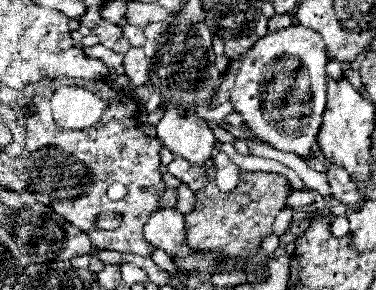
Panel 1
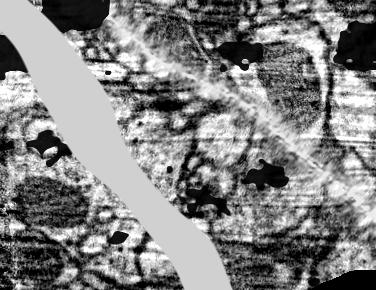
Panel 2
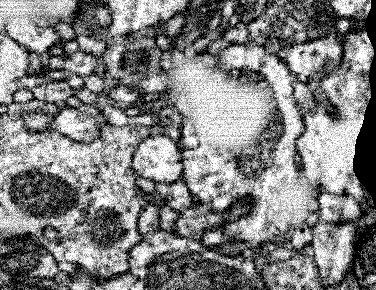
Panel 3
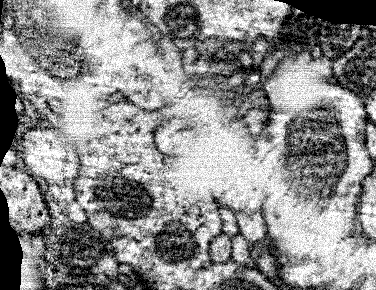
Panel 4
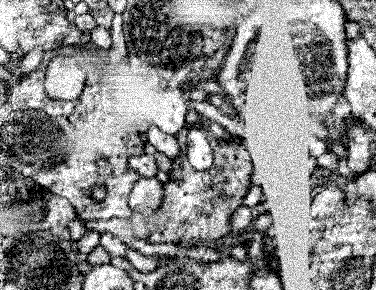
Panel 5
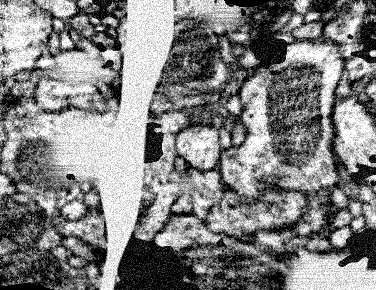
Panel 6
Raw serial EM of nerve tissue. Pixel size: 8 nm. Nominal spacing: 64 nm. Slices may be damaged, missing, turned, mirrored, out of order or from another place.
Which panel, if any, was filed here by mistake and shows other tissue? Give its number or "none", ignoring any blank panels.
none

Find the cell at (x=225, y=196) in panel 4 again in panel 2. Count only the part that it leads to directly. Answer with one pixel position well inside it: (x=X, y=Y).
(x=221, y=132)

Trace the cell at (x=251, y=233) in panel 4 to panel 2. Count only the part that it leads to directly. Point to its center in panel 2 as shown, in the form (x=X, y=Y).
(x=222, y=182)

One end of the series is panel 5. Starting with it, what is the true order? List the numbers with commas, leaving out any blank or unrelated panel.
5, 1, 2, 6, 3, 4

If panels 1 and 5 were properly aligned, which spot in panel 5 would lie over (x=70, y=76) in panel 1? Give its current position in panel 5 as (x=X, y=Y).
(x=64, y=44)

